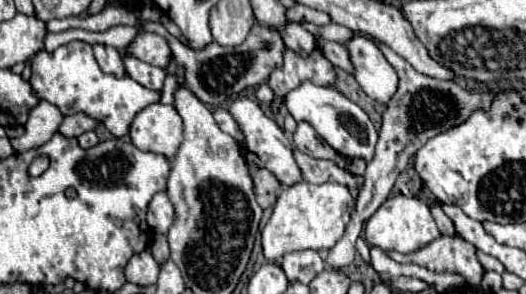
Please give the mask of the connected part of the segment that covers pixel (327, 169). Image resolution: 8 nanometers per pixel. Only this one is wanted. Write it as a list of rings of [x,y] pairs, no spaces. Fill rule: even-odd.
[[[297,148],[293,152],[295,162],[303,174],[303,178],[311,184],[323,184],[323,182],[339,182],[349,186],[351,190],[359,190],[361,182],[365,182],[363,176],[351,174],[345,168],[339,168],[333,160],[319,160],[319,158],[309,158],[307,154],[301,154]]]

